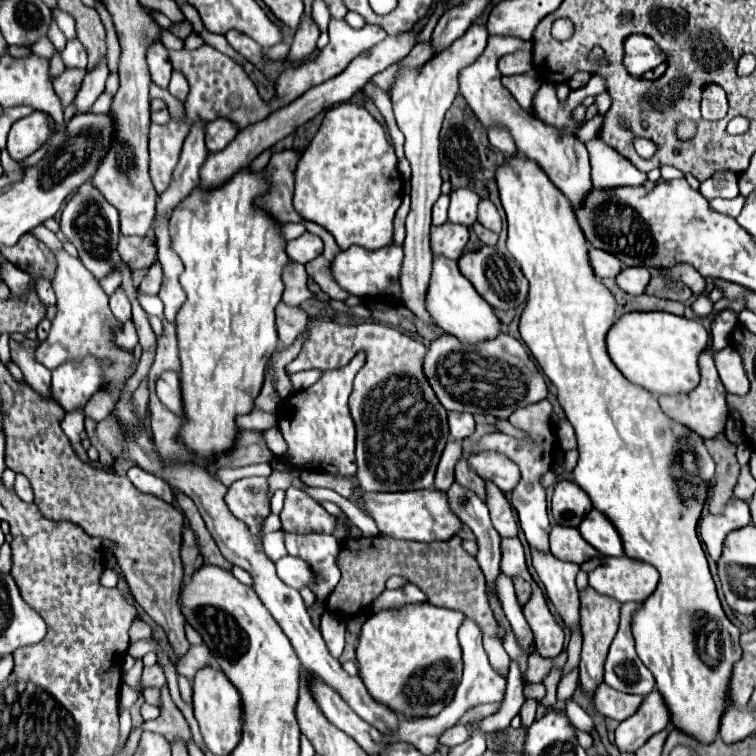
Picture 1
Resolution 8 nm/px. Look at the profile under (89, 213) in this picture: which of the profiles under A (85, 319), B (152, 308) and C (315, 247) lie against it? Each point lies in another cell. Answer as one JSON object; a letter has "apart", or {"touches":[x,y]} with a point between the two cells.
{"A":{"touches":[88,269]},"B":{"touches":[141,306]},"C":"apart"}

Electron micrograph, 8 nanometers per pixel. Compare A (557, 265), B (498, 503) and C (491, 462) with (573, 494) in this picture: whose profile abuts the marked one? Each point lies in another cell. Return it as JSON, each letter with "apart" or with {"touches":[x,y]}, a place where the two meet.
{"A":{"touches":[585,491]},"B":"apart","C":"apart"}

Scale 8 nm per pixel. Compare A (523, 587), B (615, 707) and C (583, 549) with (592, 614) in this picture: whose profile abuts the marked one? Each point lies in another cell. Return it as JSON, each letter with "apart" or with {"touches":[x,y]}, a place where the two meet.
{"A":"apart","B":{"touches":[595,690]},"C":"apart"}

